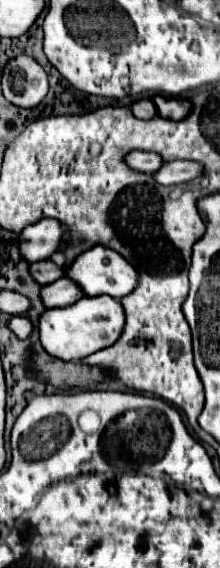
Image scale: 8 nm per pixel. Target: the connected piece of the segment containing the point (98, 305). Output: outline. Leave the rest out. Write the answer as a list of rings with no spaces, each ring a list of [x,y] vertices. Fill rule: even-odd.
[[[84,296],[70,306],[42,312],[38,320],[42,348],[54,358],[72,360],[72,362],[78,362],[114,344],[116,338],[122,334],[122,326],[124,326],[122,304],[110,296],[94,296],[94,298]]]

